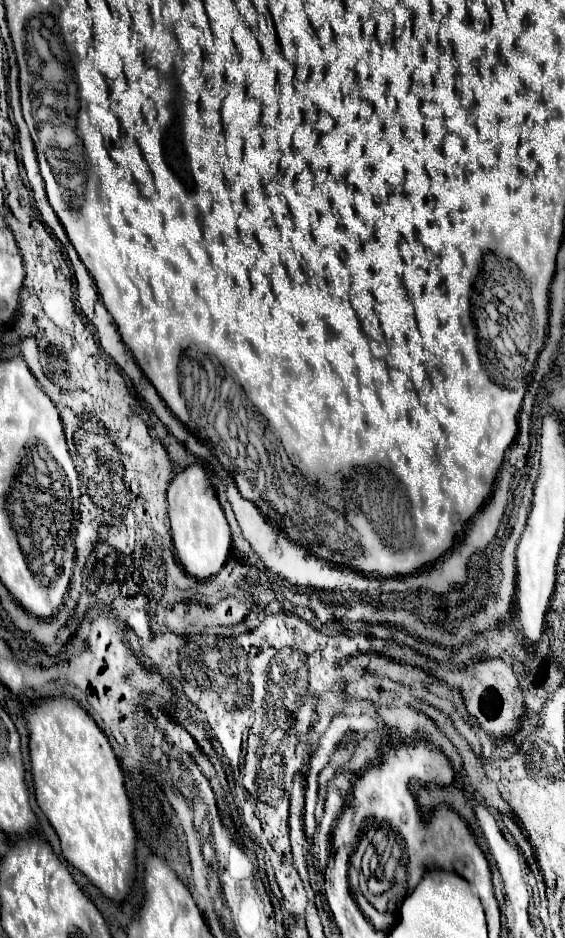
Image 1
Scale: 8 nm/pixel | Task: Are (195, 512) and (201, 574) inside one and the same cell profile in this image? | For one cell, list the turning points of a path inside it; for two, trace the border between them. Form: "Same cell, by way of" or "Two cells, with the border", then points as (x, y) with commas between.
Same cell, by way of (205, 543)

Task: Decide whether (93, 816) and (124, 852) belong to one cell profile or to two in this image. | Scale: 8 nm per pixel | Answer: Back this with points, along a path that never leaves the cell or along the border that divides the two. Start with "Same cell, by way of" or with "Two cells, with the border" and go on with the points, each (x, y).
Same cell, by way of (103, 837)

